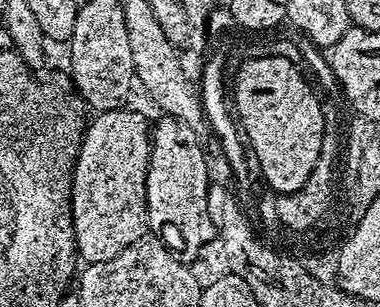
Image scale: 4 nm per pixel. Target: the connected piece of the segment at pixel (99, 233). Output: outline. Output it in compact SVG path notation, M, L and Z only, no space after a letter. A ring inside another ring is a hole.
M128 108L112 109L106 113L98 112L97 117L89 125L89 130L84 130L83 136L79 141L77 150L77 159L73 162L73 242L77 244L77 256L82 262L94 265L95 263L103 263L115 259L115 255L119 255L123 251L127 251L127 247L131 247L137 241L142 240L146 236L149 229L149 212L147 211L147 171L149 170L149 146L151 144L151 125L141 113L129 113Z

